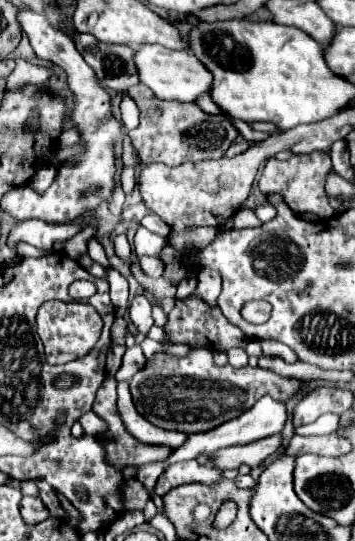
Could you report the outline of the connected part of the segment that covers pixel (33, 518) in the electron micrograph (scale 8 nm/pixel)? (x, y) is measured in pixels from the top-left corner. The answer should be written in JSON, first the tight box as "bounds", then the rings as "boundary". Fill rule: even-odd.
{"bounds":[19,496,49,524],"boundary":[[[23,496],[19,510],[21,510],[21,516],[27,524],[39,524],[49,516],[49,510],[45,508],[43,500],[37,496]]]}

